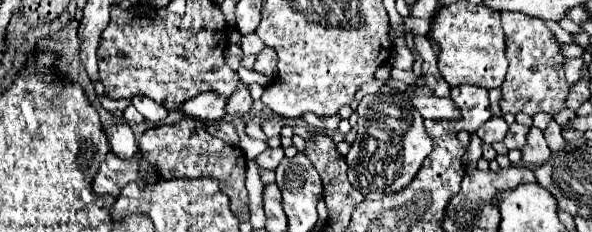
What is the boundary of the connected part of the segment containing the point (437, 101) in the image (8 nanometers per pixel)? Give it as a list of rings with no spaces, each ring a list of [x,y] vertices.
[[[412,94],[412,104],[416,110],[420,110],[422,118],[432,120],[456,120],[460,116],[460,110],[450,98],[438,98],[438,96],[418,96]]]

